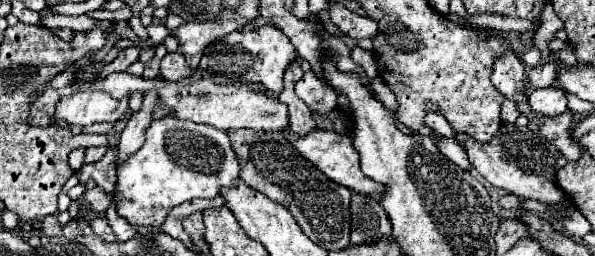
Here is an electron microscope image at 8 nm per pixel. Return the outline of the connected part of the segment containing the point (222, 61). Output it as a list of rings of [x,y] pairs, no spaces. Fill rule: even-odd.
[[[244,26],[244,30],[232,32],[228,36],[222,36],[214,40],[202,54],[200,68],[206,72],[218,72],[222,76],[242,76],[250,82],[264,84],[270,92],[280,94],[282,92],[282,76],[286,72],[286,66],[296,58],[296,50],[292,42],[282,34],[276,26]]]

